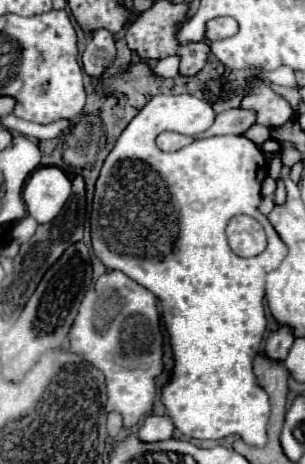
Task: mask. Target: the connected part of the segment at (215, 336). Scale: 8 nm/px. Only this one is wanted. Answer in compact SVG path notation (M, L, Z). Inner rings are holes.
M194 95L152 97L122 131L102 165L94 189L90 237L96 257L108 271L122 271L138 285L152 291L162 305L162 317L174 351L174 375L162 391L162 403L176 429L192 439L240 435L248 445L262 447L266 443L270 403L268 393L258 385L252 361L266 331L264 275L268 269L278 267L284 253L288 253L270 221L258 211L262 199L260 187L268 175L264 153L242 135L198 139L174 153L164 153L154 143L162 131L198 135L212 125L212 115L212 107ZM234 215L250 215L262 223L268 235L264 253L252 259L242 259L232 253L226 239L226 225Z

